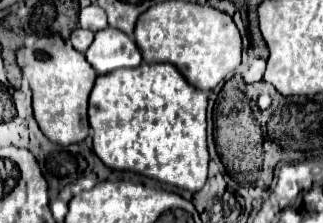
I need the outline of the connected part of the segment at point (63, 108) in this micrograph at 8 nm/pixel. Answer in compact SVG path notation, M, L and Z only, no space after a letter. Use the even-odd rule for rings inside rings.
M44 36L40 38L34 46L30 48L20 48L18 50L18 66L22 74L30 80L32 88L32 106L34 106L34 118L44 132L44 136L58 144L58 146L70 146L76 142L82 142L88 132L88 96L92 92L92 86L96 82L96 70L86 62L84 54L78 52L70 42L64 42L54 36Z

